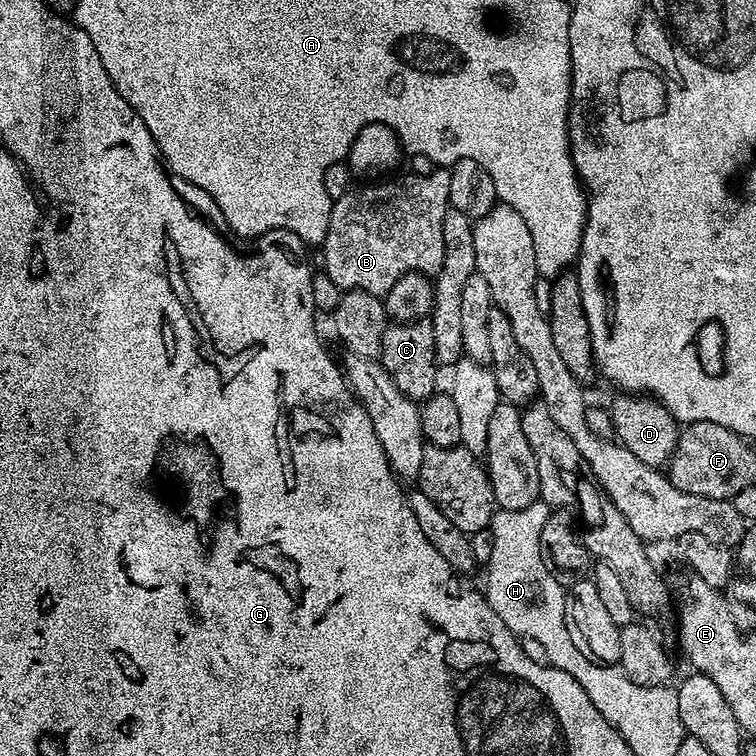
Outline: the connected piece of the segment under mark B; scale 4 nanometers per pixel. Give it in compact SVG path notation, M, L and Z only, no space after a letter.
M432 171L436 172L428 172L425 176L404 176L401 180L392 180L396 178L388 178L383 182L372 182L369 183L372 184L369 188L364 188L361 192L356 192L357 190L349 190L342 198L331 201L330 211L328 213L328 229L326 230L326 238L322 245L322 251L324 251L324 264L322 264L322 270L336 285L338 285L338 287L340 287L341 290L357 288L363 292L369 292L375 296L383 297L390 290L390 286L394 286L394 282L398 282L398 278L402 278L402 274L406 274L407 272L435 274L440 271L442 258L444 257L442 218L446 218L446 214L450 207L448 203L448 199L450 198L450 182L448 181L447 171Z

